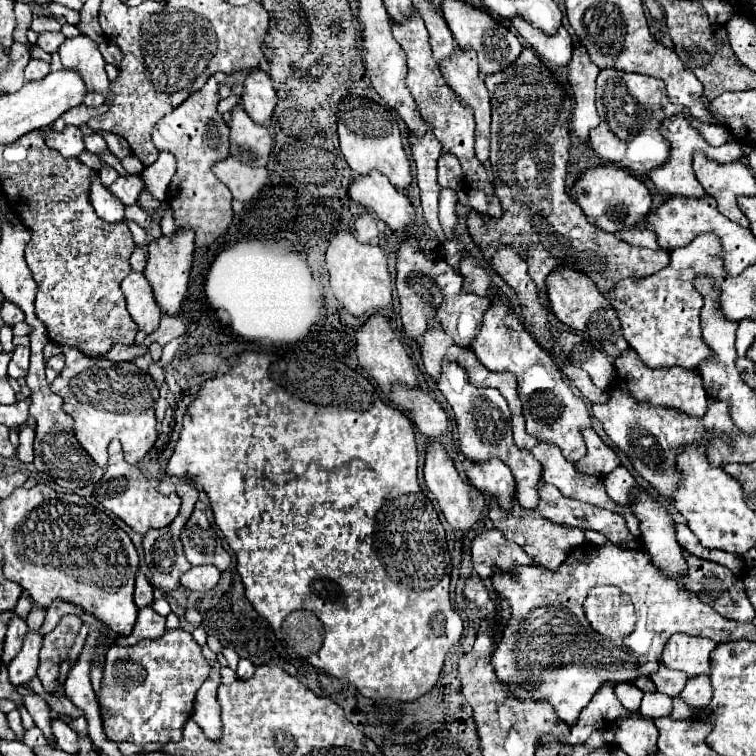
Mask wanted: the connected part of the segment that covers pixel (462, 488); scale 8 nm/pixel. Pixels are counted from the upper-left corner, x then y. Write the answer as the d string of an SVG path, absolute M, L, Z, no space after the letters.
M433 441L429 447L427 447L427 457L425 457L425 485L427 489L435 495L447 523L453 527L453 529L459 529L459 531L469 531L475 523L479 523L481 515L483 515L483 509L485 509L485 497L483 493L479 493L477 489L473 489L469 483L465 483L451 457L447 455L447 451L443 449L443 445L439 441Z

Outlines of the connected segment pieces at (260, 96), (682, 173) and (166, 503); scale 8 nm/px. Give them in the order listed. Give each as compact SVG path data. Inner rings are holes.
M255 69L249 73L249 77L245 79L245 91L241 97L241 105L245 113L259 125L265 125L271 119L273 109L277 105L277 95L265 71Z
M675 115L671 119L667 119L663 125L661 125L661 133L665 133L665 139L671 143L671 155L669 155L669 161L661 167L661 169L653 169L651 171L651 181L653 185L659 189L659 193L667 193L669 197L695 197L695 199L701 199L705 197L705 191L701 189L699 181L695 179L695 173L693 173L693 155L697 151L701 151L705 157L709 157L711 161L717 161L717 163L733 163L733 161L739 161L743 157L743 149L739 143L725 143L721 147L711 147L699 133L697 129L691 127L691 123L681 115Z
M119 441L109 443L109 463L107 463L107 469L101 481L95 485L93 493L99 497L99 503L105 509L113 511L119 519L123 519L139 535L145 535L153 527L167 527L177 517L179 505L181 505L181 499L175 493L161 495L155 489L155 485L135 465L129 465L123 459Z

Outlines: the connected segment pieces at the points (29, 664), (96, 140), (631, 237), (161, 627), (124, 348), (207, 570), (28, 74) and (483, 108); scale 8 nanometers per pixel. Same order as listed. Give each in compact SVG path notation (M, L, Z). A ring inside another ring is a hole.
M27 629L27 635L23 639L23 647L19 655L9 663L9 681L19 687L25 685L31 677L35 677L37 667L39 667L39 649L41 649L43 635L41 631Z
M85 135L83 139L85 139L85 145L87 145L87 151L91 151L91 153L101 155L101 153L109 151L109 147L107 147L107 143L101 135Z
M633 227L633 229L623 229L623 231L621 231L621 239L623 239L623 241L633 241L633 245L639 245L639 247L659 249L655 233L653 233L651 229L645 229L645 227Z
M141 609L137 621L135 621L135 627L133 627L133 645L141 639L147 639L147 637L159 637L163 631L165 631L165 617L157 615L155 611L151 611L153 617L149 617L149 611L145 613Z
M133 343L133 345L113 345L111 351L105 357L111 359L111 361L131 361L135 357L145 355L145 351L147 351L147 347L139 345L139 343Z
M215 565L205 567L191 567L187 573L181 575L181 585L191 591L209 591L219 581L219 569Z
M31 59L29 65L25 67L25 79L33 81L33 79L43 79L47 73L51 71L51 65L47 61L41 59Z
M457 47L455 51L457 55L453 55L451 59L447 59L443 65L441 65L441 73L447 81L447 85L457 93L457 97L461 99L461 103L465 107L469 107L473 111L473 117L475 117L475 151L477 151L477 159L481 163L487 163L489 161L489 145L491 145L491 101L489 101L489 93L487 93L487 87L483 83L483 77L479 75L479 67L477 67L477 57L475 53L471 51L461 51Z

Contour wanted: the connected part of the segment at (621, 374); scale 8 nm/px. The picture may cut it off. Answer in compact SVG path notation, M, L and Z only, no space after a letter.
M627 349L621 357L615 359L615 371L617 371L617 379L625 385L625 391L641 403L647 403L653 407L671 407L691 417L703 417L707 413L709 399L705 395L701 377L693 371L687 371L681 367L665 367L665 369L645 367L645 363L637 357L633 349Z

